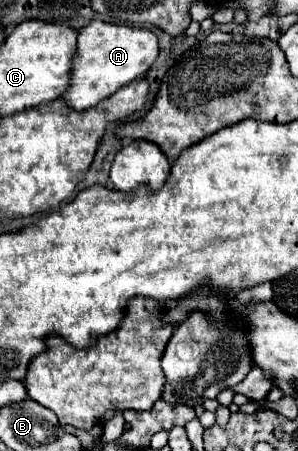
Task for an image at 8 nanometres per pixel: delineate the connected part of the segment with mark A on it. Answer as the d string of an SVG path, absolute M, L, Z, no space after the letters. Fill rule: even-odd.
M91 21L77 35L77 53L73 55L73 71L69 73L71 81L69 89L61 95L61 99L67 107L75 111L89 109L113 95L117 89L135 81L137 77L143 77L157 59L157 55L159 41L151 31Z

